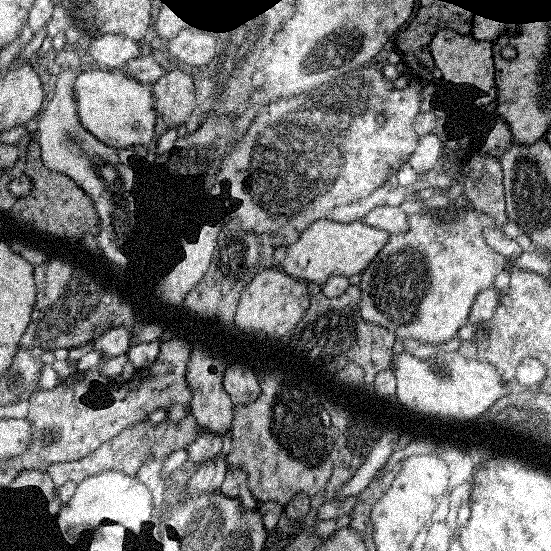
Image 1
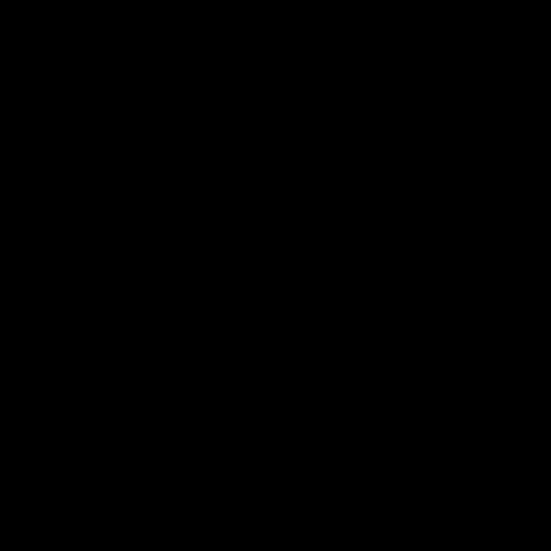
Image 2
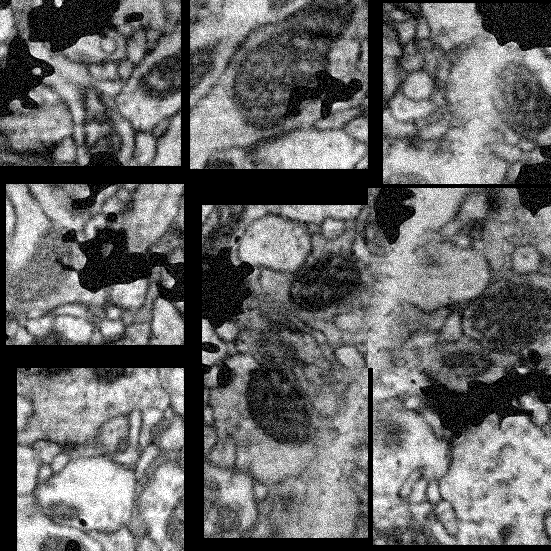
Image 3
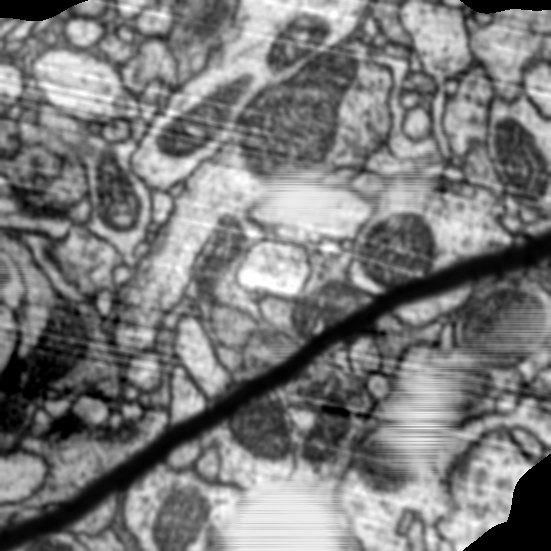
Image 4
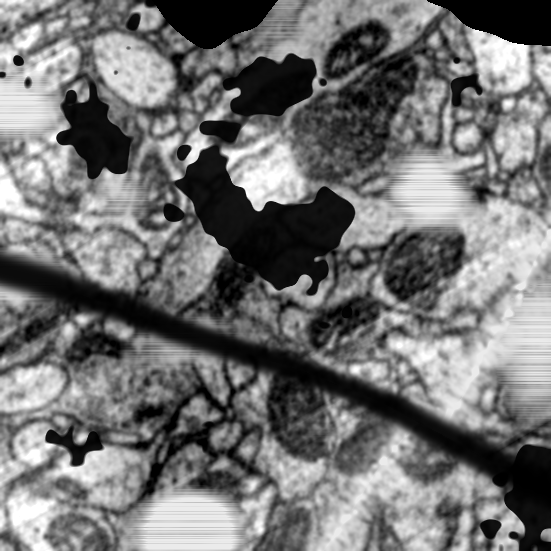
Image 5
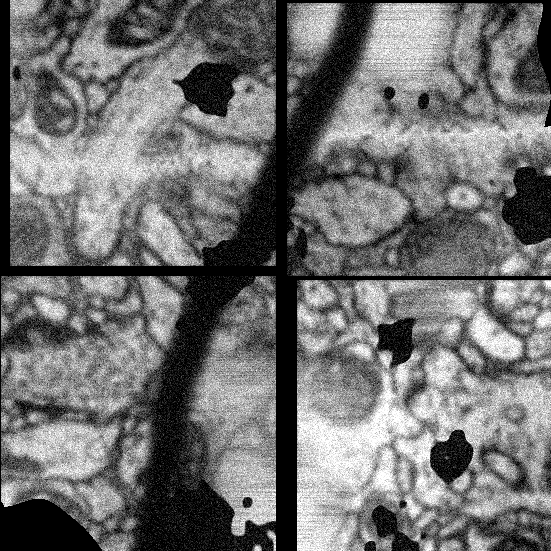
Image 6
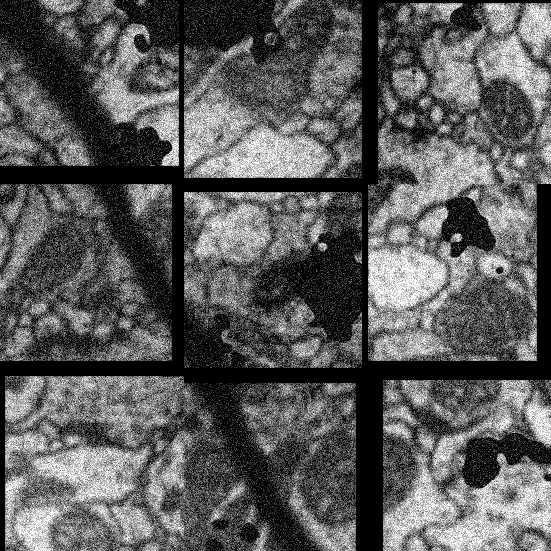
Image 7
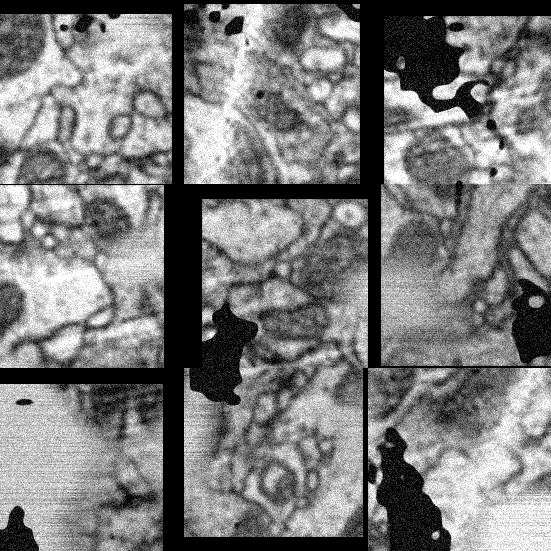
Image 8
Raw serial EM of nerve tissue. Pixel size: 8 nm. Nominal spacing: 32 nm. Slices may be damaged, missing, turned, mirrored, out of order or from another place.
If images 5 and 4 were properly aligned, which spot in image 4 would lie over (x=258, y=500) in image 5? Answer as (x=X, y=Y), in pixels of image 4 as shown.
(x=229, y=503)

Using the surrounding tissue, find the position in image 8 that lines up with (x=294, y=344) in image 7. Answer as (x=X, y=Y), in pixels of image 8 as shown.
(x=309, y=85)

